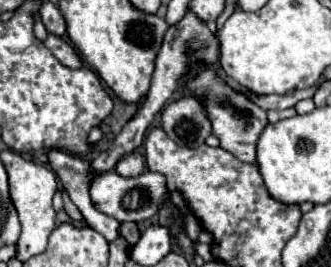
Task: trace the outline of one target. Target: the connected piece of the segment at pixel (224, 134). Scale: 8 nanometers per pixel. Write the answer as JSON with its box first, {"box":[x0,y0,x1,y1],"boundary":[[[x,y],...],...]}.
{"box":[187,66,267,164],"boundary":[[[207,66],[205,70],[201,70],[195,78],[191,78],[187,82],[187,88],[189,92],[203,100],[203,106],[205,106],[205,112],[207,112],[207,118],[213,126],[213,134],[219,138],[219,146],[227,152],[231,152],[237,160],[245,162],[245,164],[255,164],[257,158],[255,158],[255,146],[257,146],[257,138],[261,136],[263,128],[267,126],[267,114],[263,108],[259,108],[255,102],[251,102],[247,98],[247,94],[239,92],[239,90],[233,90],[217,72],[215,68]]]}

